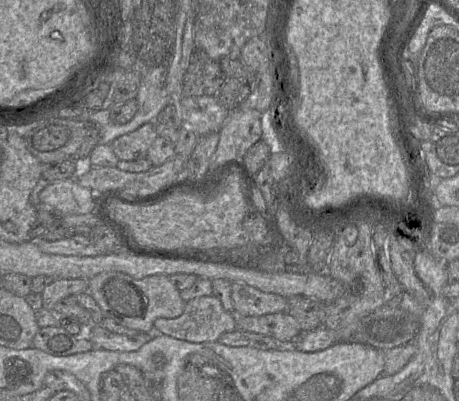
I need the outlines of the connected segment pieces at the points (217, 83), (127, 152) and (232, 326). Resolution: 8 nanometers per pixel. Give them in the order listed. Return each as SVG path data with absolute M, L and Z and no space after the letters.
M195 48L182 81L182 96L216 96L223 83L219 62Z
M148 122L132 132L119 136L110 145L119 160L139 160L146 158L148 149L157 136L154 124Z
M213 295L194 298L185 303L183 313L173 319L158 318L154 329L161 334L190 343L215 342L226 333L236 330L236 315L226 311L221 301Z

